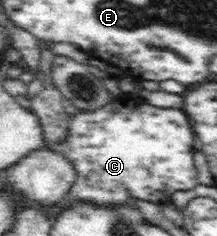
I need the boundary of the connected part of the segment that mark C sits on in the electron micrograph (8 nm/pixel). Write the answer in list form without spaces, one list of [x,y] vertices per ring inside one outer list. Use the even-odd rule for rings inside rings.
[[[144,101],[139,104],[109,103],[95,111],[79,111],[68,118],[68,131],[62,142],[48,145],[64,155],[76,172],[69,193],[46,209],[51,220],[75,203],[115,203],[139,197],[145,201],[169,200],[173,191],[198,187],[191,144],[193,126],[186,113],[179,109],[161,109]],[[145,189],[149,189],[145,193]]]

